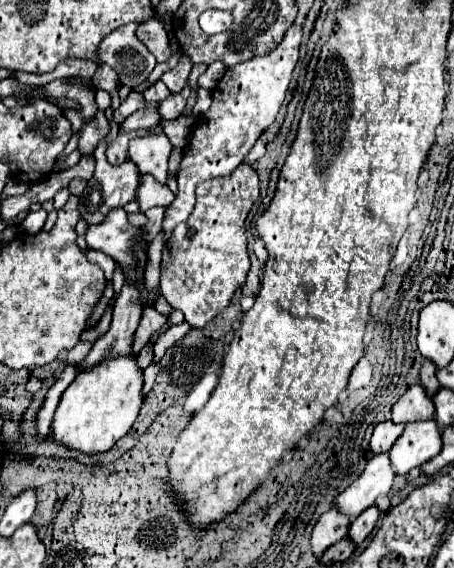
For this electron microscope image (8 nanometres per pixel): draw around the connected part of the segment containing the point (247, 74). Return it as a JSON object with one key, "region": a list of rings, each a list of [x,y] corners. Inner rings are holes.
{"region":[[[292,25],[282,43],[270,55],[252,57],[236,67],[226,69],[218,87],[212,89],[212,105],[210,109],[196,119],[196,127],[192,139],[182,149],[182,163],[178,169],[178,193],[176,199],[164,211],[164,245],[170,245],[170,237],[174,227],[188,219],[194,209],[194,189],[200,181],[226,177],[230,175],[248,155],[254,141],[260,133],[270,127],[278,115],[278,109],[286,97],[286,89],[292,79],[292,71],[298,61],[298,51],[302,43],[302,27]]]}

